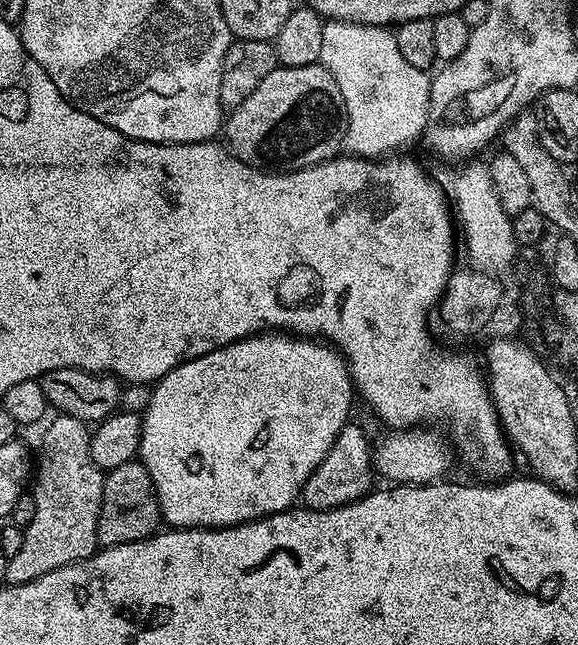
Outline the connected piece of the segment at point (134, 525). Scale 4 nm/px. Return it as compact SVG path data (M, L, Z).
M135 459L117 468L107 469L102 486L102 506L98 514L97 541L104 546L138 542L155 536L161 524L154 482L146 466Z

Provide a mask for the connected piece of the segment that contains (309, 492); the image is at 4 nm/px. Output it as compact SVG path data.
M355 422L345 424L344 429L334 438L334 446L322 458L322 462L310 474L302 493L302 500L309 508L337 508L360 500L373 491L374 448L368 445L368 436Z

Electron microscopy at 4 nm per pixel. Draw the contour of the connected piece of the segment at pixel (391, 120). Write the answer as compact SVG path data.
M328 20L322 30L319 63L338 82L338 90L342 90L344 112L348 116L344 148L351 155L384 158L408 150L404 148L425 135L430 123L432 81L425 69L410 66L402 58L391 27Z

